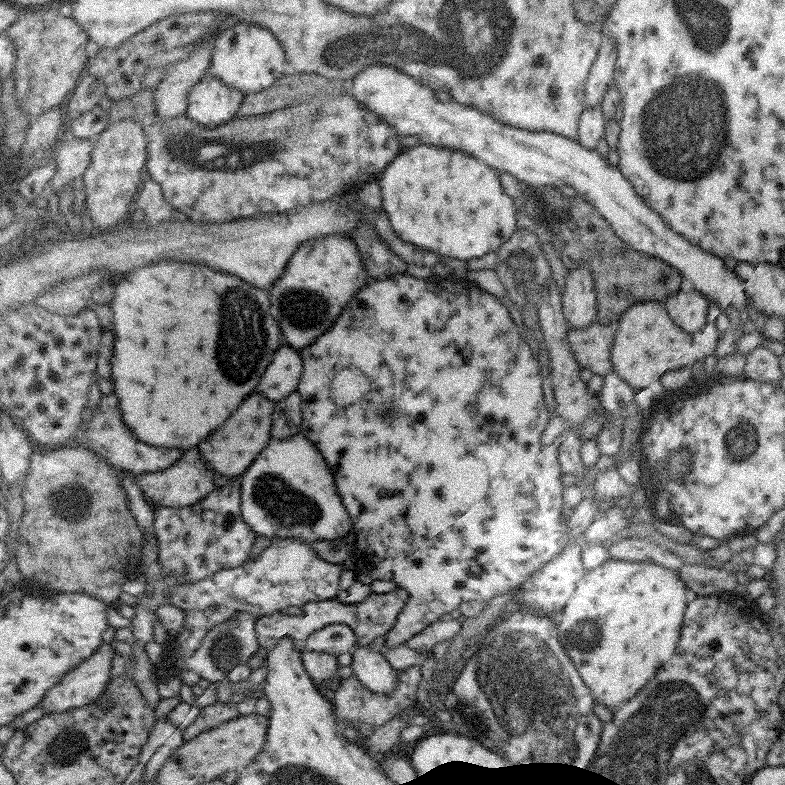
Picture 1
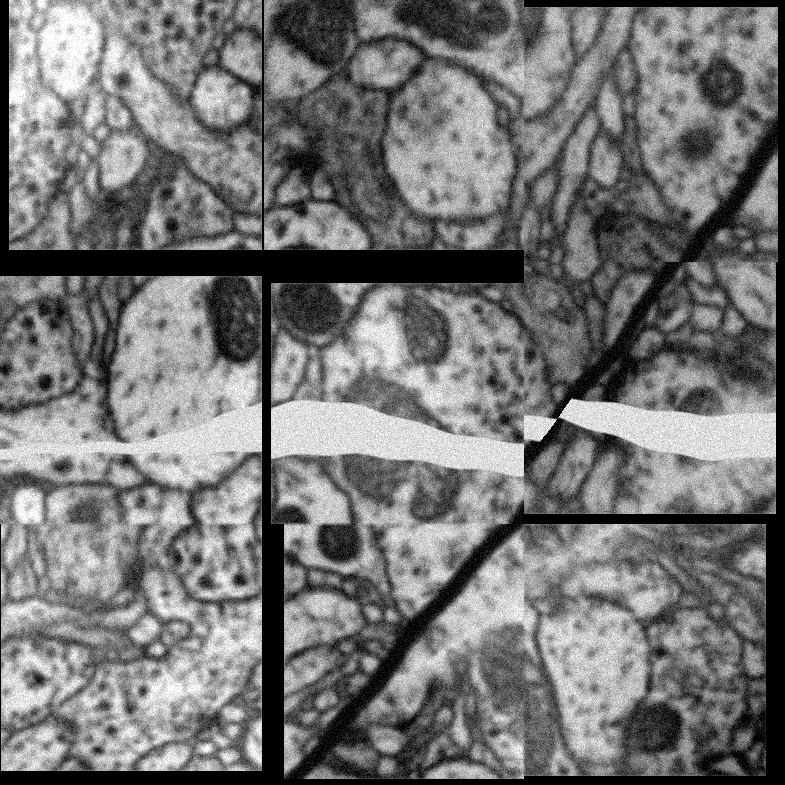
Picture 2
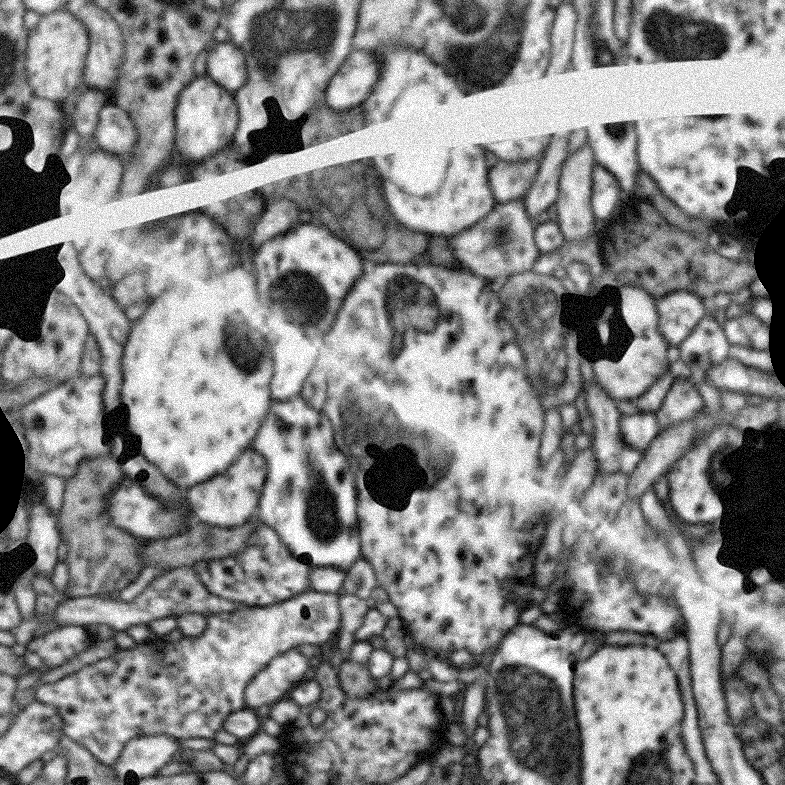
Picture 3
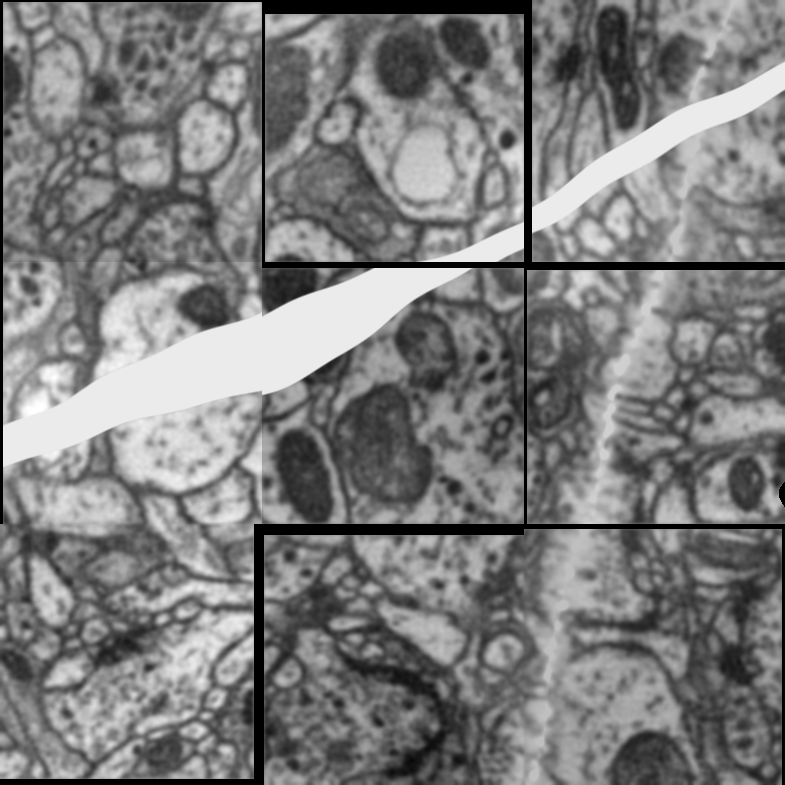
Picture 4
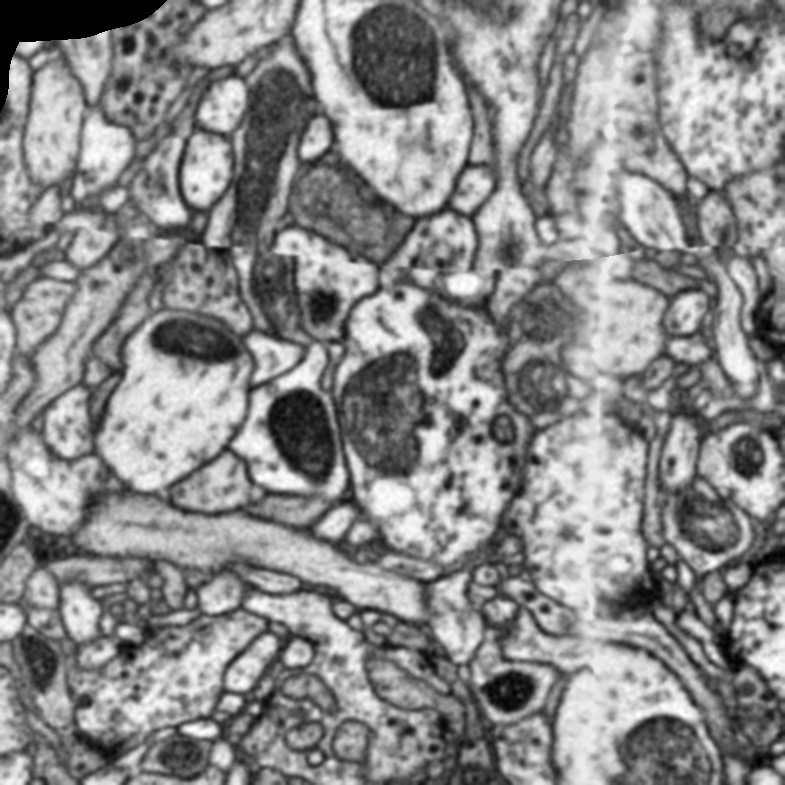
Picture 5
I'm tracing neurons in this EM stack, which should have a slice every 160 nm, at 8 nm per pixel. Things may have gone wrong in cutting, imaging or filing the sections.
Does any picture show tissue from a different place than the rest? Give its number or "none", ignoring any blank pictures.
none

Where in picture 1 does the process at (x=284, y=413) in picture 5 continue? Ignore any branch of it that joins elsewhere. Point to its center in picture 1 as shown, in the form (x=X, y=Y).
(x=291, y=491)

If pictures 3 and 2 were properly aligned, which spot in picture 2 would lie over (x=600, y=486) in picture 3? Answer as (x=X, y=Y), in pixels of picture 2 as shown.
(x=571, y=471)

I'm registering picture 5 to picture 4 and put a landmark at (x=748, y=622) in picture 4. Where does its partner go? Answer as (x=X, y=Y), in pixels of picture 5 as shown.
(x=756, y=603)

